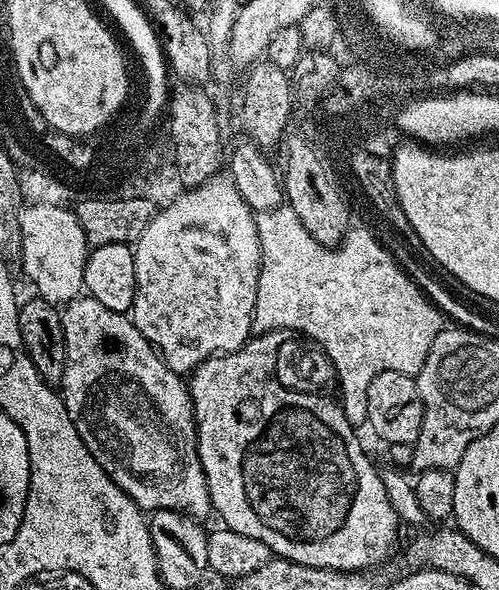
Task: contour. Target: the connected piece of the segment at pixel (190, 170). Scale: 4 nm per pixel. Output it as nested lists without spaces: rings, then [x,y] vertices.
[[[181,83],[170,92],[167,116],[171,118],[173,133],[177,140],[180,152],[178,160],[180,162],[181,177],[189,182],[190,189],[197,185],[209,181],[212,177],[218,176],[220,167],[223,165],[223,153],[221,157],[221,125],[217,122],[217,109],[213,106],[213,101],[204,93],[202,86],[197,83]]]

